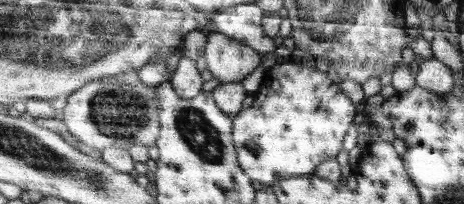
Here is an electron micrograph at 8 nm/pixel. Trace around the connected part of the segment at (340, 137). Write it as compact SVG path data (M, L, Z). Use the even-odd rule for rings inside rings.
M297 63L275 64L266 71L261 87L253 96L252 105L232 117L232 139L238 164L251 179L271 186L279 179L313 174L321 163L335 158L343 149L347 129L355 117L355 105L341 93L339 85L329 79L327 72L313 71ZM249 143L255 143L255 151L249 150Z

